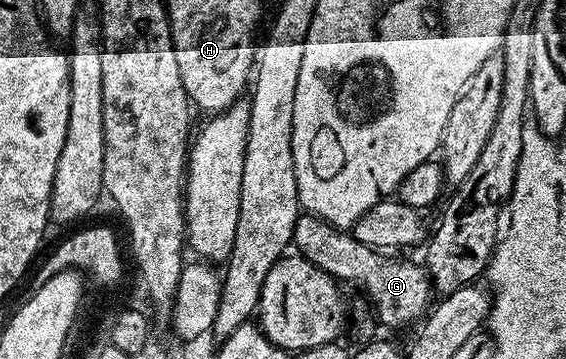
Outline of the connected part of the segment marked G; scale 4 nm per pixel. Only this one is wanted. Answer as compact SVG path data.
M308 212L300 213L293 229L292 245L303 258L327 271L338 281L357 282L366 292L375 312L378 323L387 326L403 326L416 323L430 307L433 297L432 282L428 271L417 261L401 260L382 251L361 244L352 233L339 230L329 222Z

